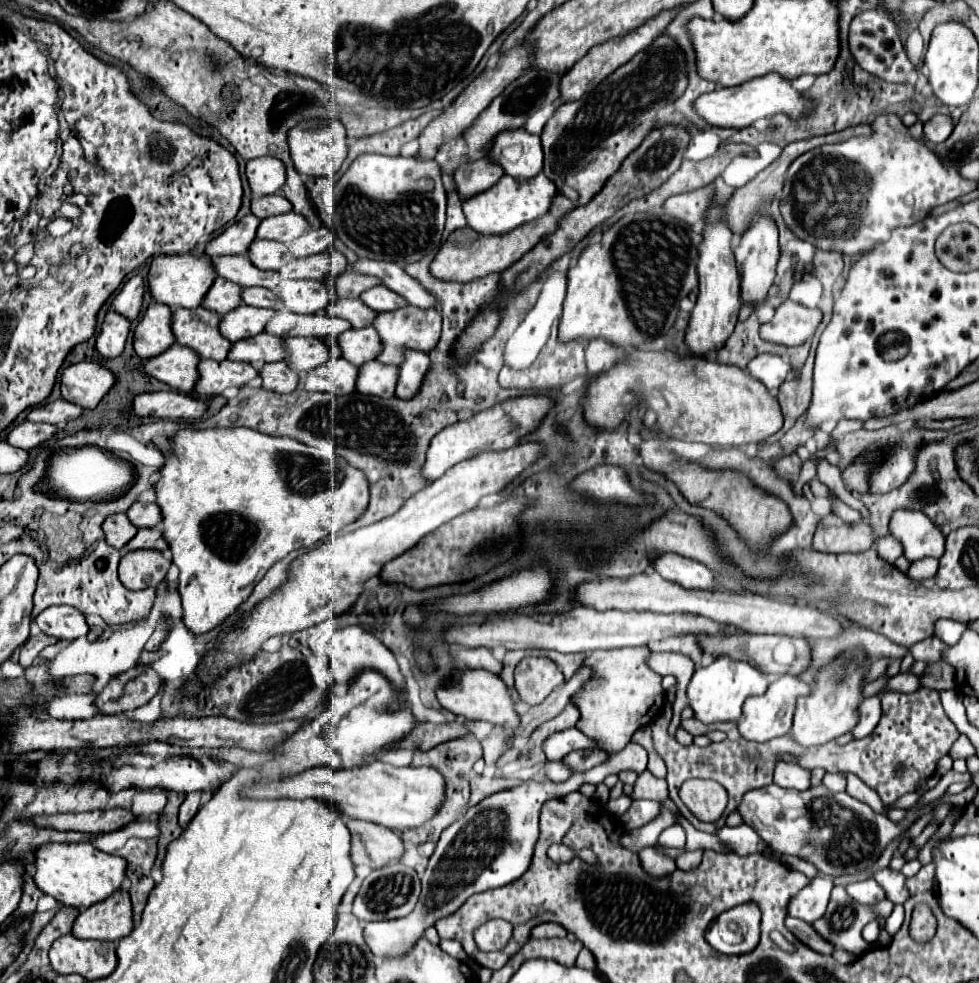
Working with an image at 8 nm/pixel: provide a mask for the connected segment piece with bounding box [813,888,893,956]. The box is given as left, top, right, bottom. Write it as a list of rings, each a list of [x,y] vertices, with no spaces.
[[[833,888],[829,908],[827,908],[823,920],[817,920],[817,922],[813,924],[813,928],[815,928],[825,940],[833,942],[837,948],[861,956],[863,952],[867,952],[867,950],[871,948],[871,944],[861,938],[863,926],[869,924],[871,920],[887,918],[887,916],[891,914],[891,910],[893,910],[893,902],[889,902],[889,900],[881,900],[879,904],[875,904],[875,908],[863,908],[863,904],[855,904],[855,900],[851,900],[851,898],[847,896],[845,888]]]

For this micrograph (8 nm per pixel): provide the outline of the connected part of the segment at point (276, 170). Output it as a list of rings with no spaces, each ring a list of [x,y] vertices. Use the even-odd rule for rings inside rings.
[[[273,156],[255,158],[247,162],[247,180],[253,196],[277,194],[285,184],[285,166]]]

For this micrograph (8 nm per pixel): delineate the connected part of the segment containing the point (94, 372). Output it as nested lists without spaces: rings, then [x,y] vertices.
[[[79,362],[63,370],[61,394],[65,400],[83,408],[97,408],[103,396],[113,388],[117,376],[99,362]]]

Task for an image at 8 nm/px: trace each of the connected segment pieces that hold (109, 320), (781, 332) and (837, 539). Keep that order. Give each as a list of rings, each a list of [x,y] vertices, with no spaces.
[[[109,310],[109,316],[103,322],[101,332],[97,336],[97,344],[95,344],[99,354],[105,356],[105,358],[119,356],[125,348],[129,328],[131,328],[131,322],[125,316],[121,316],[115,310]]]
[[[787,298],[775,310],[775,318],[769,324],[761,326],[759,336],[773,344],[799,346],[817,330],[819,322],[821,322],[821,310],[801,306]]]
[[[829,514],[817,526],[813,548],[819,552],[843,554],[843,552],[863,552],[875,544],[877,536],[871,526],[863,520],[855,524],[845,524],[835,514]]]

